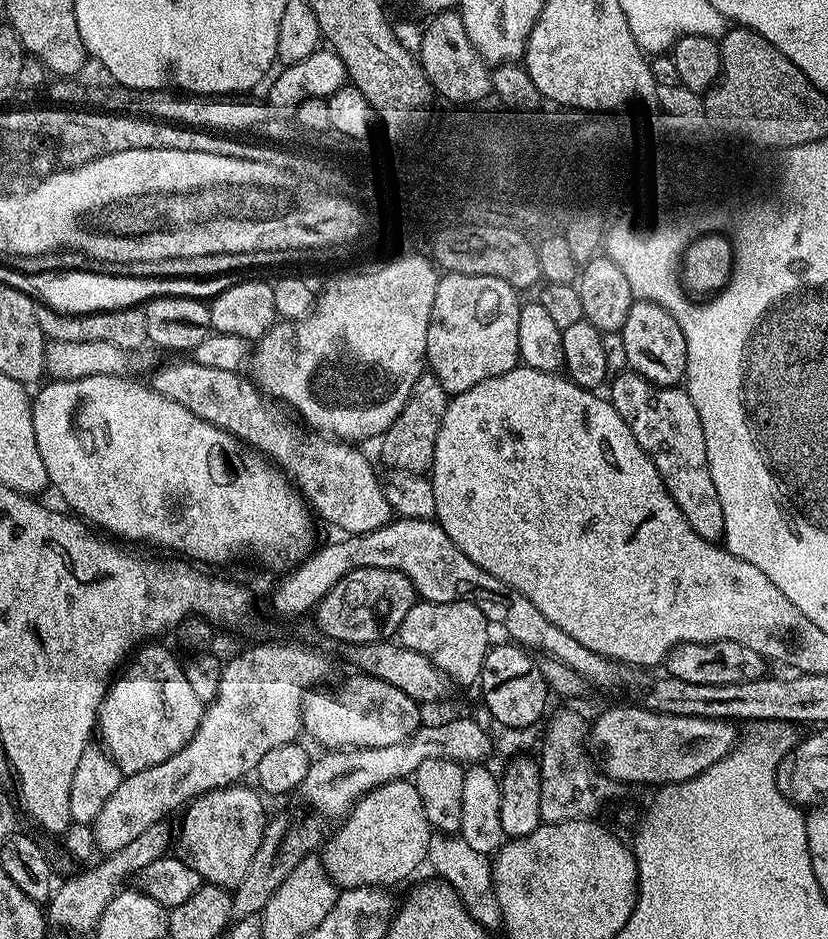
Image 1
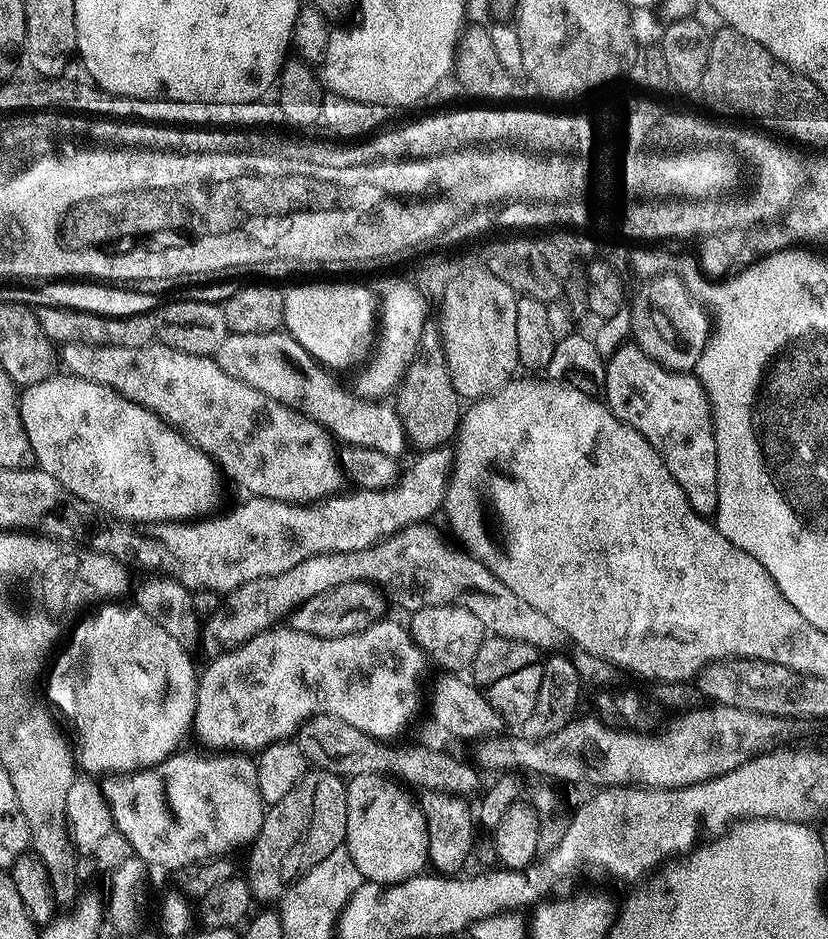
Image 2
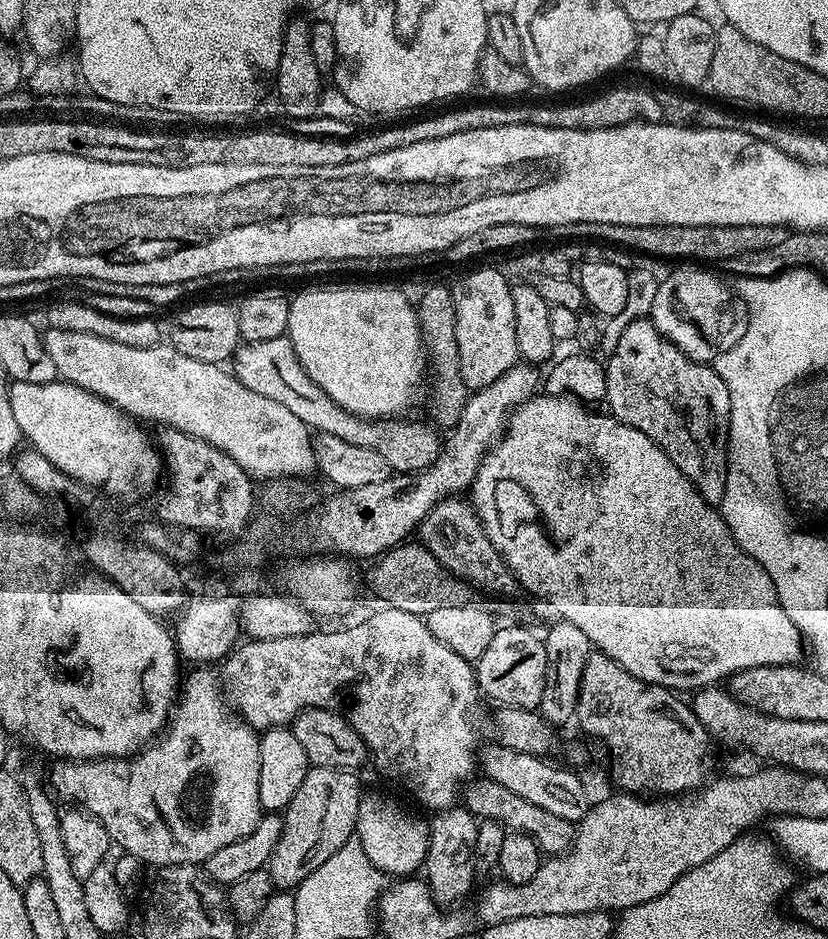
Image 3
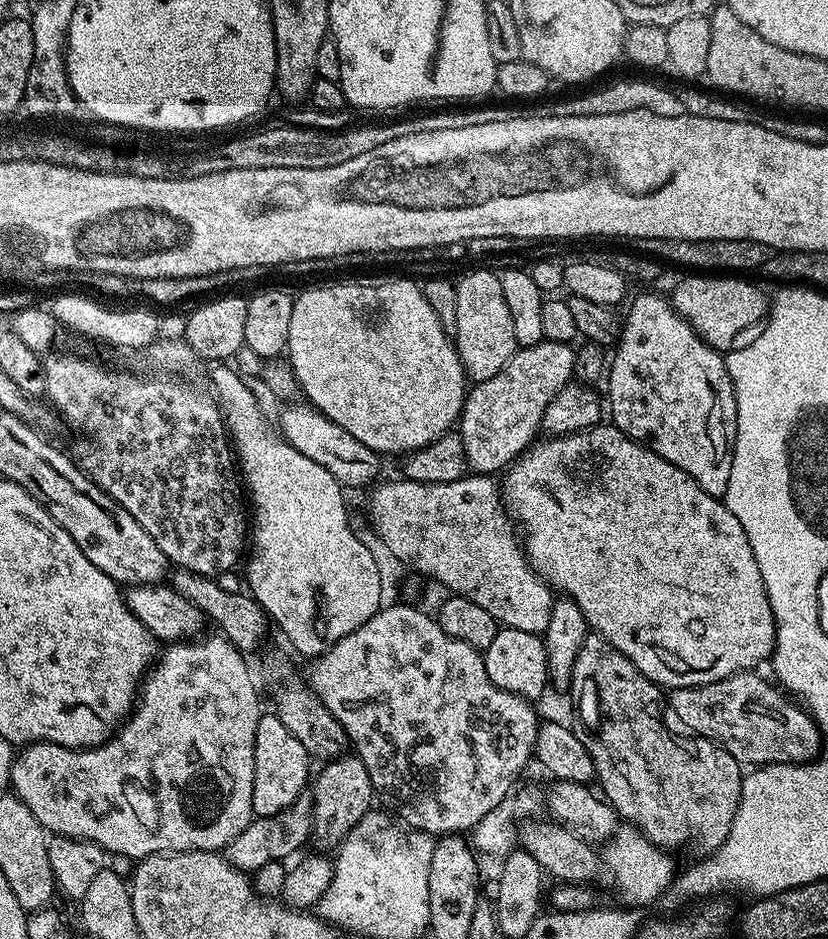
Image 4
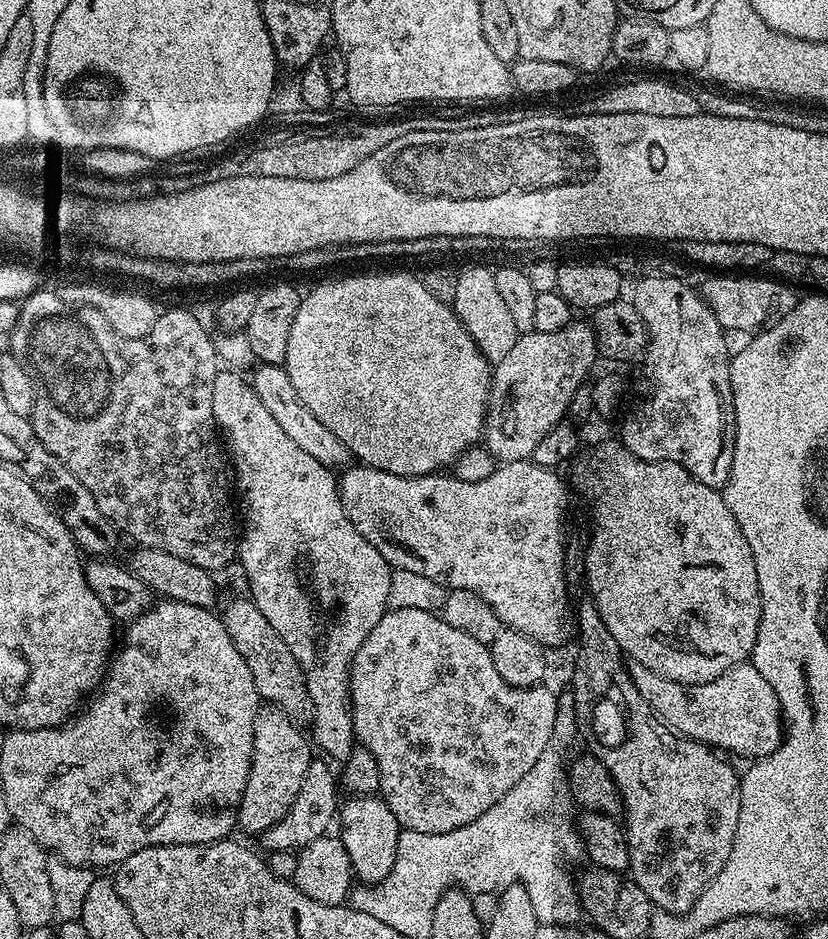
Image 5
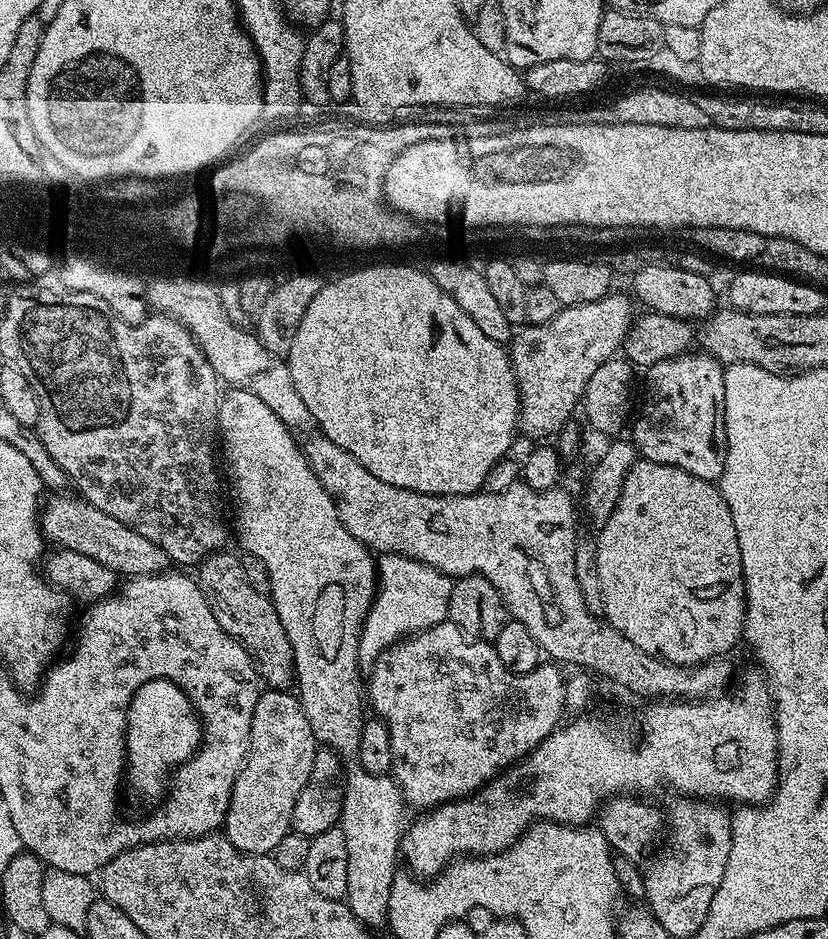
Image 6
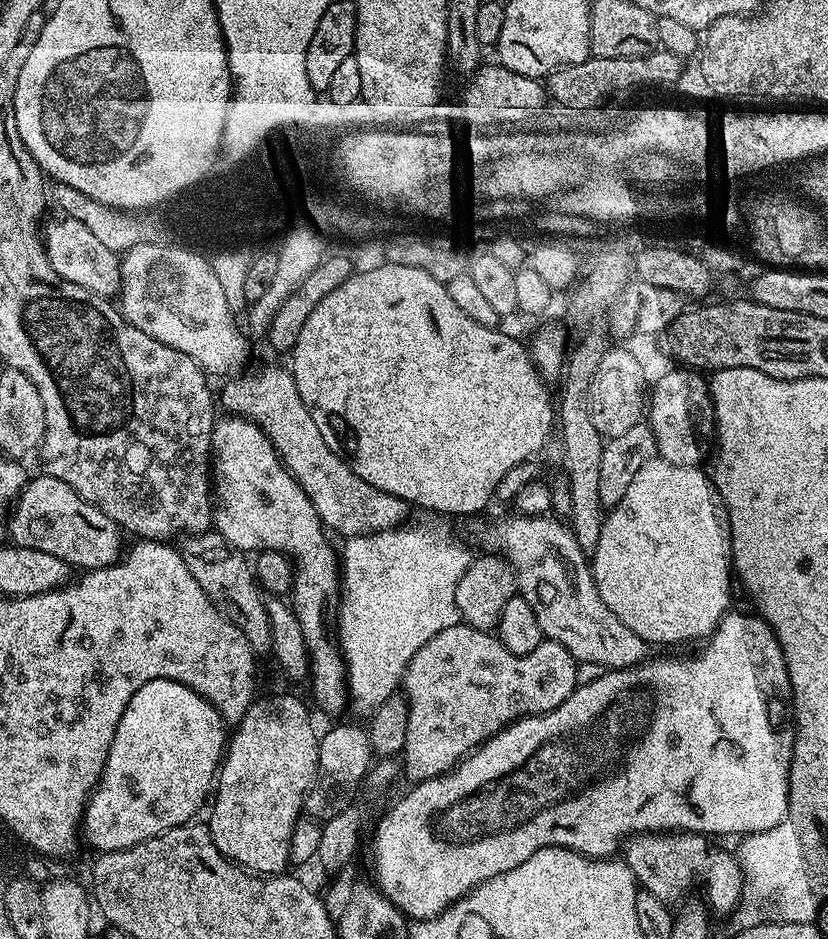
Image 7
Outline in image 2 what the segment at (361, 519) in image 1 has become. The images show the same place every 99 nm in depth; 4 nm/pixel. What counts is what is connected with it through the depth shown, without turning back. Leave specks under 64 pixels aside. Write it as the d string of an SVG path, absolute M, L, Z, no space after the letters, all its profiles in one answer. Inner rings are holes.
M159 342L147 344L144 348L65 344L59 349L58 356L64 359L68 367L65 368L67 375L113 388L127 400L133 400L135 404L158 414L173 428L179 428L193 444L207 452L223 471L225 468L245 488L248 496L265 496L287 504L315 504L337 495L341 491L340 483L345 483L346 476L338 459L337 445L321 424L287 408L274 398L266 398L262 390L254 390L254 386L246 386L246 382L230 378L230 374L226 374L226 370L222 370L212 356L186 354Z

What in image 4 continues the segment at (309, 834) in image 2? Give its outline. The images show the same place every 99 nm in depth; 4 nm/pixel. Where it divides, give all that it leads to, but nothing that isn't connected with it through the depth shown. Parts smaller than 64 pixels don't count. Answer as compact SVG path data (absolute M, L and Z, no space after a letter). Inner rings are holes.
M345 754L331 762L325 763L320 773L315 773L314 779L310 784L310 795L312 797L312 836L311 843L317 844L317 849L335 850L348 835L361 818L373 807L374 793L372 783L370 782L370 774L366 770L366 766L355 754Z

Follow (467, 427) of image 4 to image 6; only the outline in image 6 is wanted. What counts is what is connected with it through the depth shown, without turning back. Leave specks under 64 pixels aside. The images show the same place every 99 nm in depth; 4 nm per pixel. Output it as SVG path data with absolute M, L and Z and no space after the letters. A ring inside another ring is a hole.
M613 290L598 298L598 302L569 304L561 307L550 322L525 323L513 335L510 355L520 388L518 428L523 435L525 432L528 436L555 437L560 427L574 416L594 370L621 351L626 334L632 329L634 300L628 296Z

